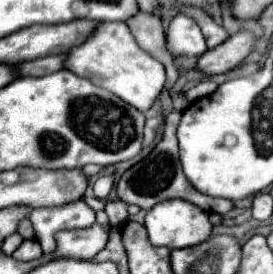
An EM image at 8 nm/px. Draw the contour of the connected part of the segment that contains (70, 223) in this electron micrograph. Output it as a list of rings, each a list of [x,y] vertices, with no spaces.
[[[72,201],[60,207],[40,207],[30,213],[36,239],[42,245],[42,251],[48,255],[56,249],[54,233],[62,229],[86,229],[94,225],[94,211],[82,201]]]

